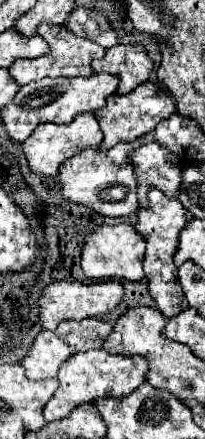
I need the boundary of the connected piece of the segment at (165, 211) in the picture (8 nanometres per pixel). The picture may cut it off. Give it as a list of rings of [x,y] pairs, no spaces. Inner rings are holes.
[[[151,188],[149,192],[149,208],[137,212],[135,228],[143,236],[147,236],[147,252],[145,252],[143,268],[147,274],[149,292],[151,292],[151,298],[157,302],[157,308],[161,310],[161,314],[167,318],[173,318],[181,310],[187,308],[187,298],[183,296],[183,290],[177,278],[177,266],[173,264],[173,256],[179,246],[179,232],[185,228],[187,222],[189,218],[187,218],[187,210],[183,208],[183,204],[177,198],[167,198],[157,188]]]

